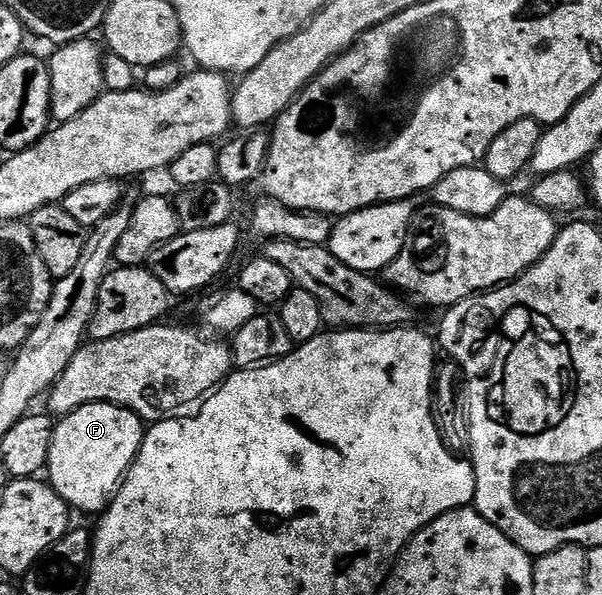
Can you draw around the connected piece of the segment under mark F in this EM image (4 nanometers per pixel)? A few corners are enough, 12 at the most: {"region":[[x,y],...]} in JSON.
{"region":[[125,406],[55,423],[46,478],[99,515],[144,439]]}

